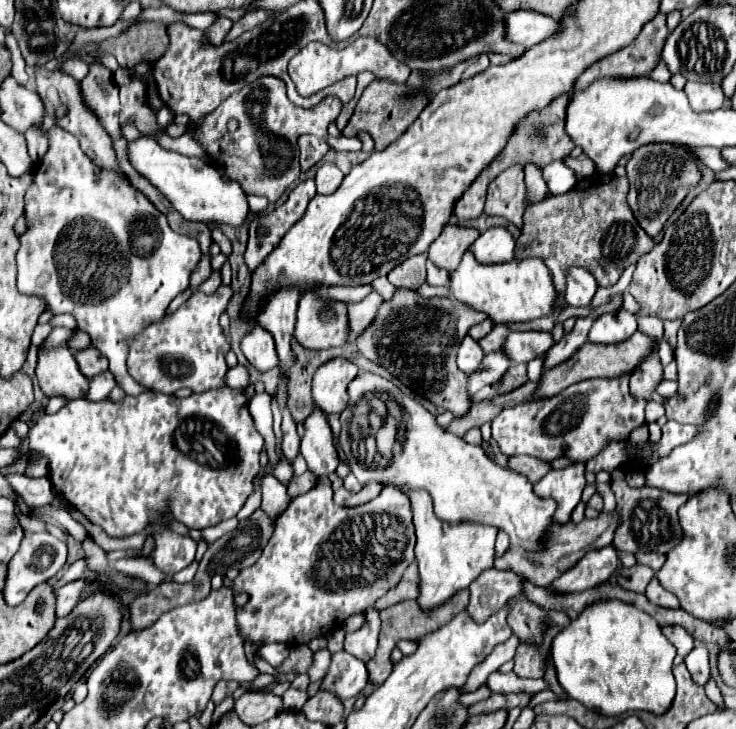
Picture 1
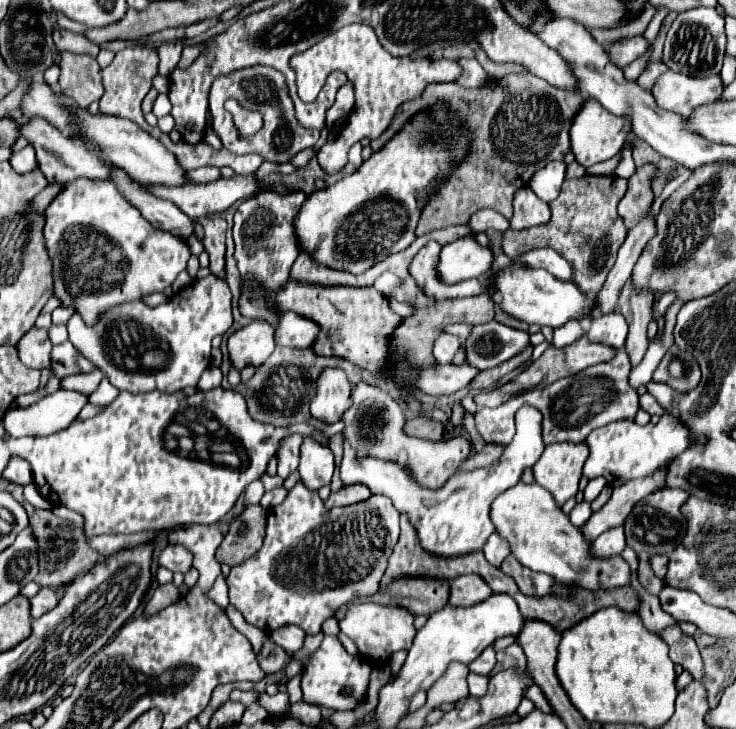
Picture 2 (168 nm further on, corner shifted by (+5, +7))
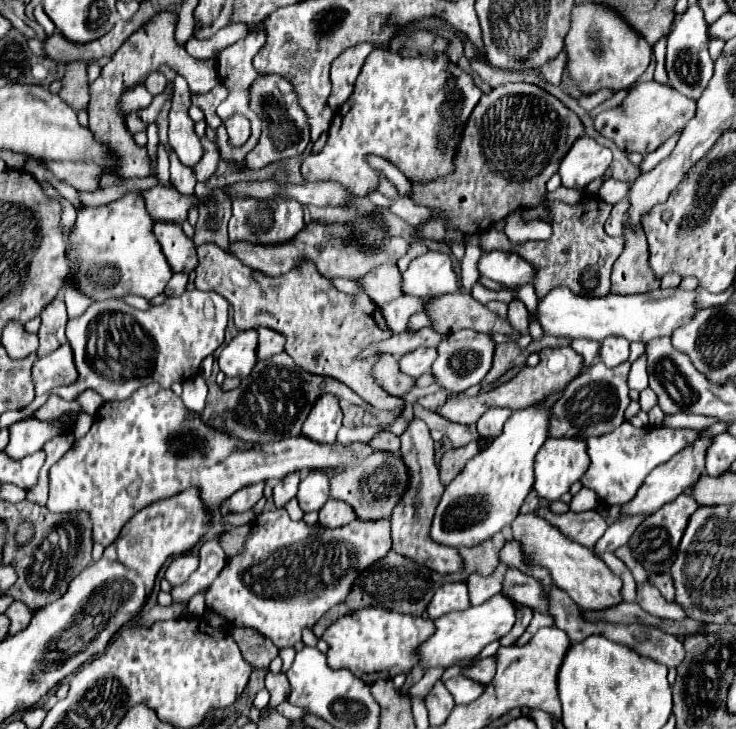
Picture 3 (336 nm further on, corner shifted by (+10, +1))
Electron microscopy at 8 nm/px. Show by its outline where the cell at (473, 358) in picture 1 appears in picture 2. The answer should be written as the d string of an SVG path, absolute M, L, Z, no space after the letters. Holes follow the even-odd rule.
M441 333L441 335L437 337L437 341L435 341L433 355L435 355L435 359L437 359L441 365L445 365L445 363L451 363L451 361L453 361L455 353L459 351L459 347L461 347L461 343L459 343L459 339L457 339L455 335L451 335L451 333Z

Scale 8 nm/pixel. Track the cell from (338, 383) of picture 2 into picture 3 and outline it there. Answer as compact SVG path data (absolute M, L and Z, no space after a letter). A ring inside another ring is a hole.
M322 395L308 413L302 425L302 435L318 443L336 443L340 427L342 427L342 409L338 405L338 399L334 395Z

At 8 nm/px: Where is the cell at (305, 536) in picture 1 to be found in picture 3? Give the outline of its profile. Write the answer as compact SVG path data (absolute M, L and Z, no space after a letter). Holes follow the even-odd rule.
M274 509L262 513L250 529L250 537L246 537L246 549L232 559L228 559L222 573L216 581L206 589L204 603L206 609L220 613L234 627L252 627L258 629L264 637L272 639L272 643L282 647L292 647L302 639L302 629L312 629L314 623L334 605L342 603L354 579L360 571L364 571L370 563L378 561L390 551L390 521L352 521L340 529L324 529L320 525L308 527L304 521L294 523L286 509Z

